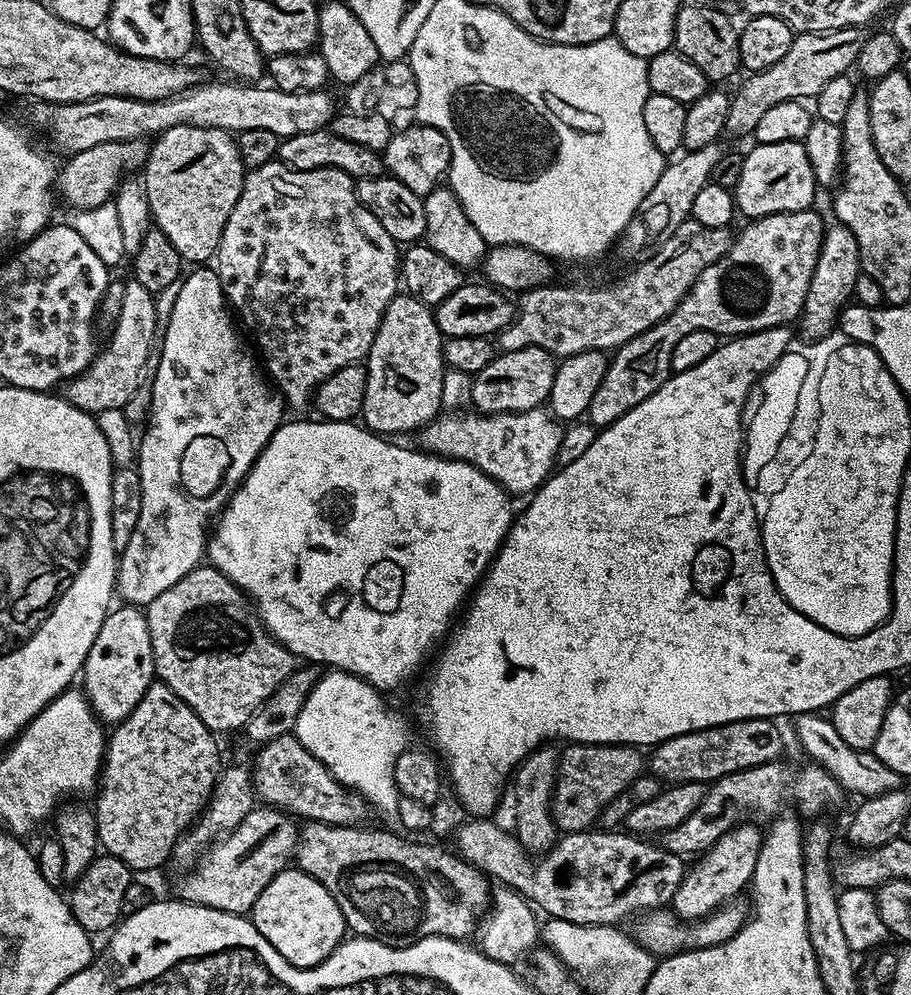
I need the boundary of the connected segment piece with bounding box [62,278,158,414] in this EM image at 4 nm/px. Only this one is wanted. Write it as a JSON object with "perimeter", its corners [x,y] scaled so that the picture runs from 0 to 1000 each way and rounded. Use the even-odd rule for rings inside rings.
{"perimeter":[[[148,279],[136,281],[133,314],[125,318],[127,331],[123,334],[123,343],[119,351],[111,353],[101,367],[82,382],[69,387],[68,397],[86,412],[108,415],[126,410],[139,411],[141,405],[149,398],[149,389],[154,386],[154,377],[162,366],[162,357],[168,357],[173,342],[173,323],[171,321],[171,298],[156,283]],[[171,342],[171,343],[170,343]],[[167,345],[168,350],[167,350]]]}

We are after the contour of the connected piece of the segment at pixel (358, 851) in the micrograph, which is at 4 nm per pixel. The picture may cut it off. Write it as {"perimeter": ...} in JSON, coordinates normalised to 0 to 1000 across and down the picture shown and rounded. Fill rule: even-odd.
{"perimeter":[[[338,826],[328,833],[327,843],[325,845],[325,855],[323,857],[324,871],[329,875],[340,878],[349,886],[353,886],[353,890],[358,890],[358,894],[362,894],[362,898],[367,903],[367,907],[371,907],[371,915],[375,915],[378,920],[378,928],[392,941],[403,941],[405,945],[417,945],[420,949],[432,949],[442,951],[452,949],[457,945],[462,945],[469,941],[488,941],[495,945],[515,944],[514,940],[521,938],[525,933],[525,926],[530,918],[535,917],[538,912],[538,889],[537,881],[530,876],[526,876],[524,872],[516,866],[512,866],[506,860],[502,860],[499,855],[482,852],[479,848],[451,848],[442,839],[436,838],[430,834],[417,832],[404,832],[405,830],[367,830],[366,828],[349,828]]]}

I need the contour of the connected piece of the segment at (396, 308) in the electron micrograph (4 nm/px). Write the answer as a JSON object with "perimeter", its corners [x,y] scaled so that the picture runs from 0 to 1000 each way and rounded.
{"perimeter":[[[447,295],[434,297],[419,316],[415,336],[411,336],[411,344],[402,359],[404,379],[402,380],[402,400],[397,415],[398,429],[414,436],[452,433],[456,435],[484,417],[483,401],[485,400],[486,378],[490,373],[488,343],[488,339],[484,338],[481,332],[477,313],[471,307]]]}

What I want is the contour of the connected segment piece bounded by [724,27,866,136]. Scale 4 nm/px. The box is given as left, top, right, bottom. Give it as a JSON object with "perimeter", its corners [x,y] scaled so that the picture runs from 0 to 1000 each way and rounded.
{"perimeter":[[[947,27],[921,28],[910,32],[880,32],[870,35],[867,50],[862,56],[835,72],[824,73],[809,92],[802,93],[801,115],[797,115],[796,134],[808,137],[829,134],[836,115],[842,115],[854,103],[886,102],[896,97],[907,82],[928,75],[939,65],[946,50],[951,32]]]}

